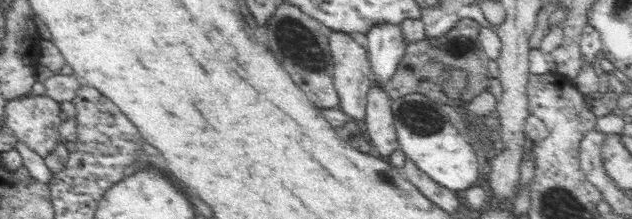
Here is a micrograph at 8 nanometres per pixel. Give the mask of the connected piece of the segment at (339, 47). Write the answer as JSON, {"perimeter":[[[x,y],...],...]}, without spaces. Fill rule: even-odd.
{"perimeter":[[[331,31],[329,35],[330,54],[333,61],[333,74],[331,75],[334,88],[338,93],[341,110],[353,120],[364,120],[369,90],[371,88],[372,69],[368,59],[368,50],[363,40],[358,41],[349,33],[343,31]]]}

